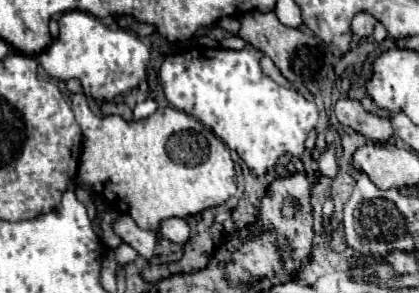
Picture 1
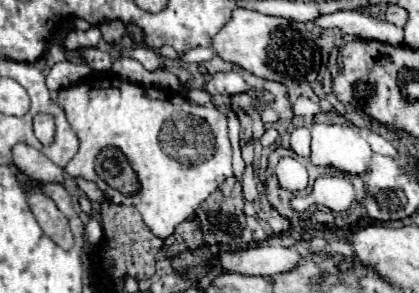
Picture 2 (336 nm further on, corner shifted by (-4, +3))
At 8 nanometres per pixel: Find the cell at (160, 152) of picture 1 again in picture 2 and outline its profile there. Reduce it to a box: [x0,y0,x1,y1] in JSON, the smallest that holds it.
[56,74,232,238]

